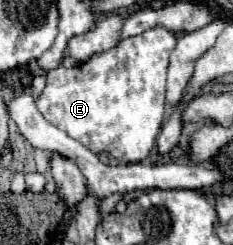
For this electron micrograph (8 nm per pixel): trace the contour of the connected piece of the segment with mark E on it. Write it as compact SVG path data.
M158 25L138 37L120 41L116 47L108 49L106 53L98 53L98 57L90 57L90 61L84 61L82 65L74 65L72 69L60 65L46 75L46 87L38 97L38 111L46 121L62 129L72 139L80 141L90 151L106 151L124 163L140 163L148 157L162 127L168 59L174 45L176 37Z

